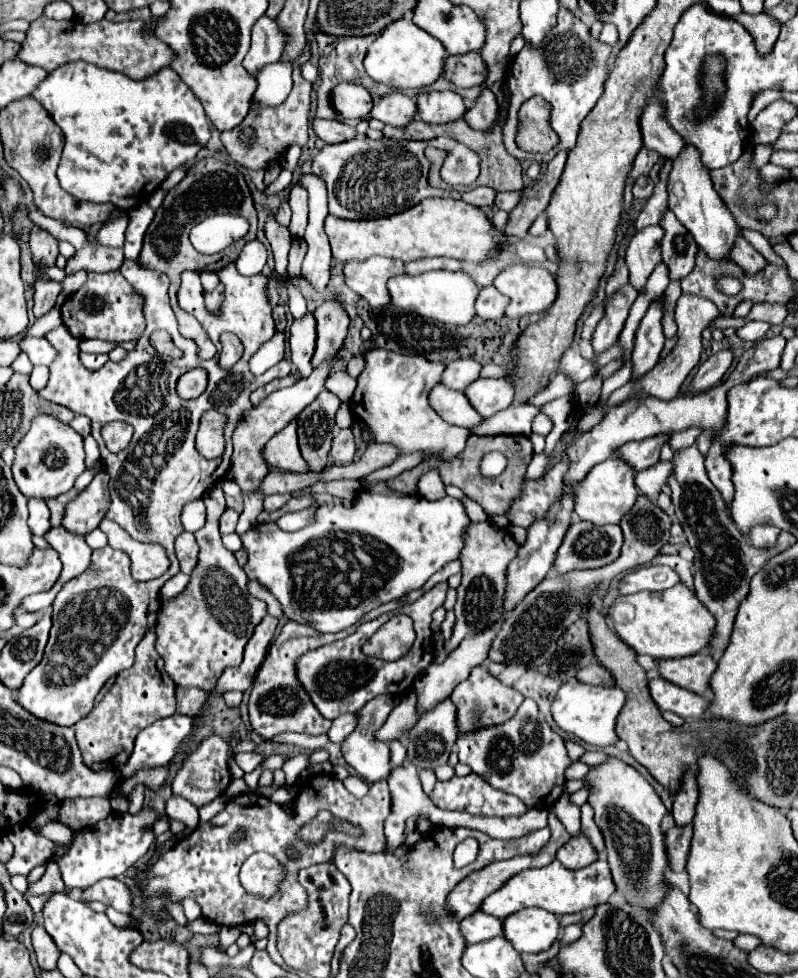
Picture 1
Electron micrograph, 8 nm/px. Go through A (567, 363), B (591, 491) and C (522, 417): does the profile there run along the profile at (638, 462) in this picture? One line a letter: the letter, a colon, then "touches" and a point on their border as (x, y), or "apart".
A: apart
B: touches (628, 463)
C: apart

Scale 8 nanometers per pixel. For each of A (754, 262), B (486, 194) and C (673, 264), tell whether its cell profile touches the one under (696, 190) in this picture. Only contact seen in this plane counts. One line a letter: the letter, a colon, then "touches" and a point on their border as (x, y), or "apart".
A: touches (732, 248)
B: apart
C: touches (685, 227)

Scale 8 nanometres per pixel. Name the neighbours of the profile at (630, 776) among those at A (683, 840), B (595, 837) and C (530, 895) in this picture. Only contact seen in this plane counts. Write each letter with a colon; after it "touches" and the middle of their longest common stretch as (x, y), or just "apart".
A: touches (665, 850)
B: touches (599, 828)
C: touches (610, 872)

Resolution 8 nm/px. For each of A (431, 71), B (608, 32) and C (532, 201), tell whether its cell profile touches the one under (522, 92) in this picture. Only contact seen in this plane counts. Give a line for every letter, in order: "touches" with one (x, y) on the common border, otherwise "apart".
A: apart
B: touches (605, 42)
C: touches (555, 155)

